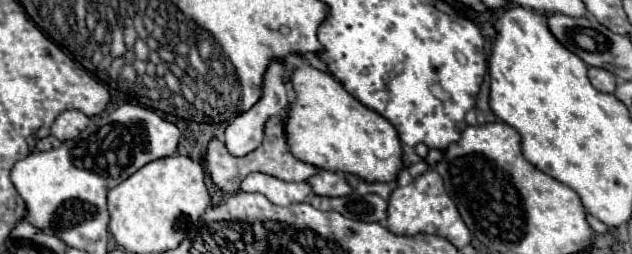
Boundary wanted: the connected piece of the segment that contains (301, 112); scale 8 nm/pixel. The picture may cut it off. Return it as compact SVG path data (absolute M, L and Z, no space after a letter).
M309 64L293 70L291 86L297 102L291 106L285 122L287 142L295 158L321 170L355 174L365 182L395 182L399 178L405 170L403 144L399 132L387 118L363 106L339 80Z

